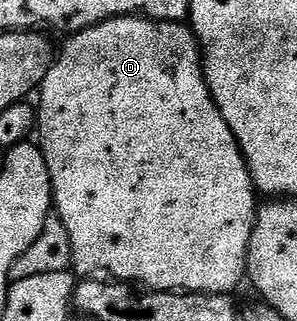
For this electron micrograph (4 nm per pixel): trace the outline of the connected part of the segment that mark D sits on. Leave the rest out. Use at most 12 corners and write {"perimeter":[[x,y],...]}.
{"perimeter":[[183,22],[68,35],[71,268],[234,293],[257,193]]}

